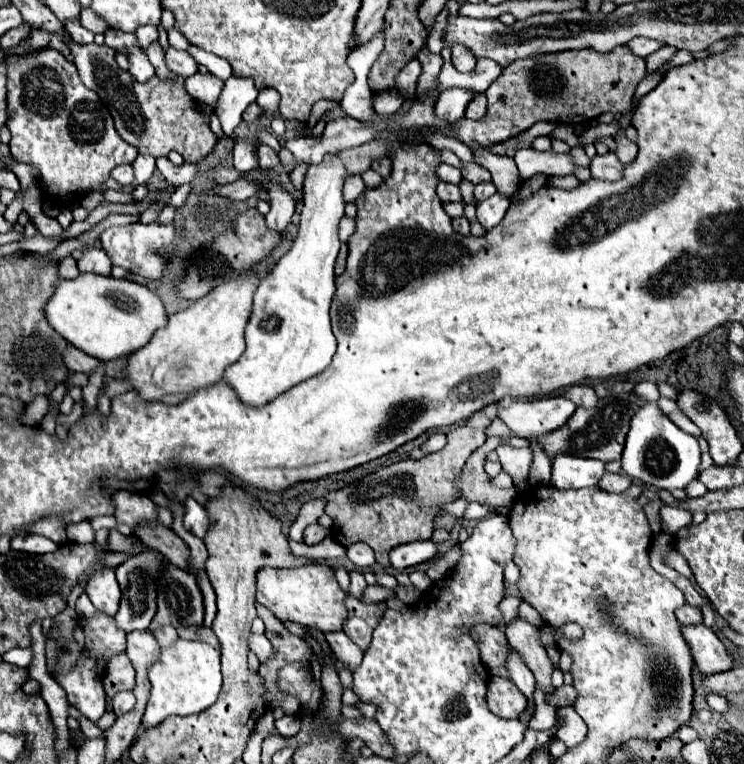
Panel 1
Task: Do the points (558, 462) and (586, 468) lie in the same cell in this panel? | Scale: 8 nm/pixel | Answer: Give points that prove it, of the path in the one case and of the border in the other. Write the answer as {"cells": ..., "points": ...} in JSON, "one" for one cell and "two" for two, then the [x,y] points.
{"cells":"one","points":[[584,467]]}

